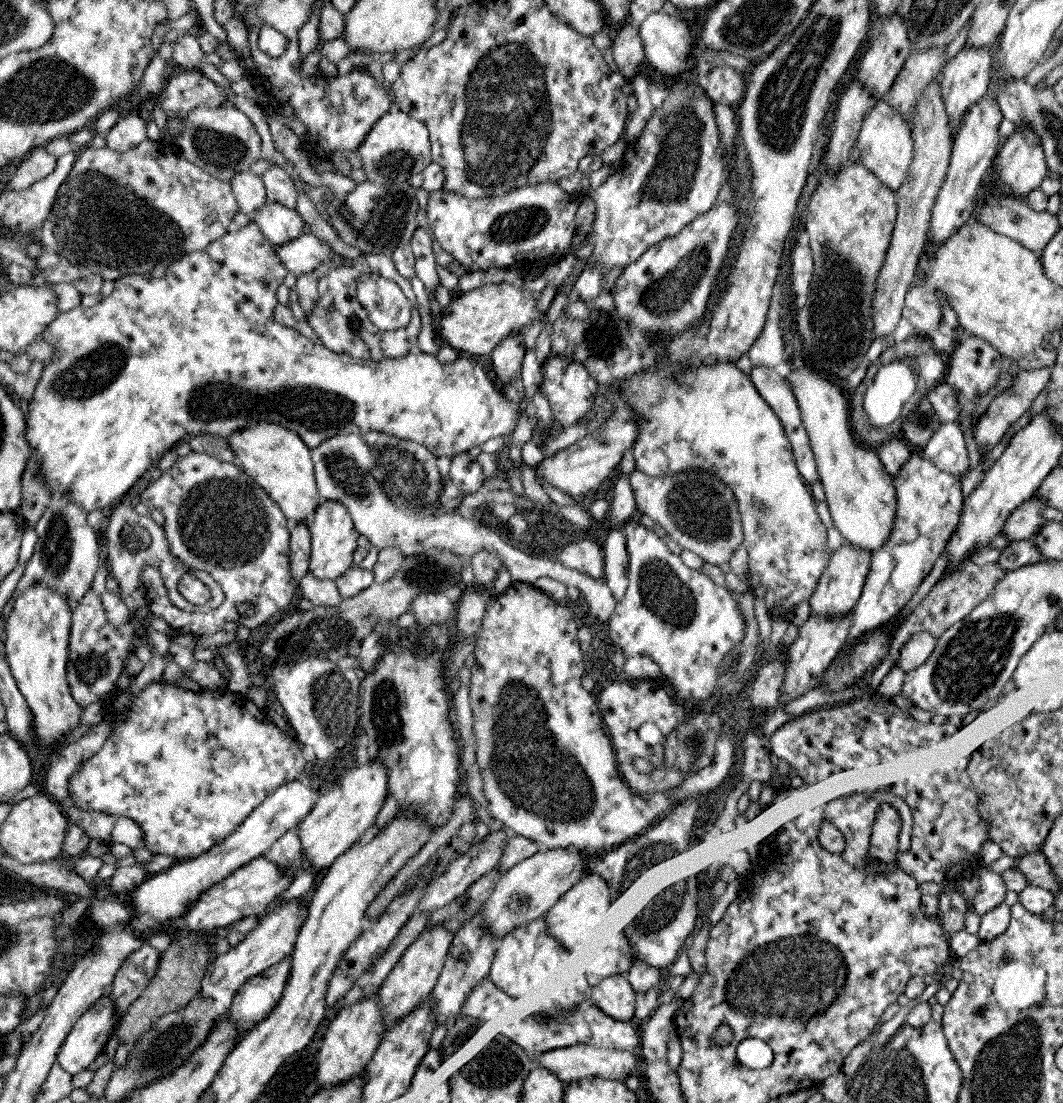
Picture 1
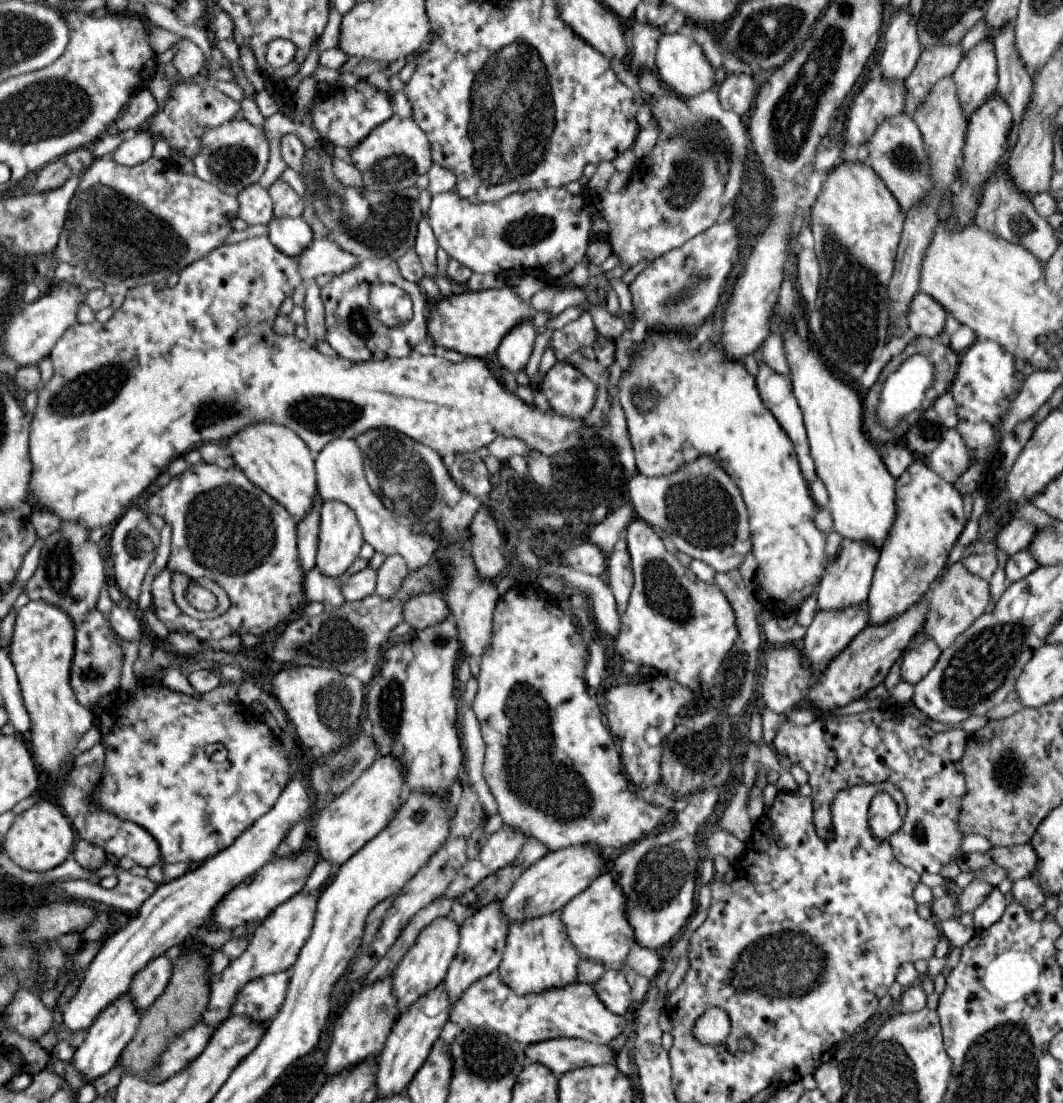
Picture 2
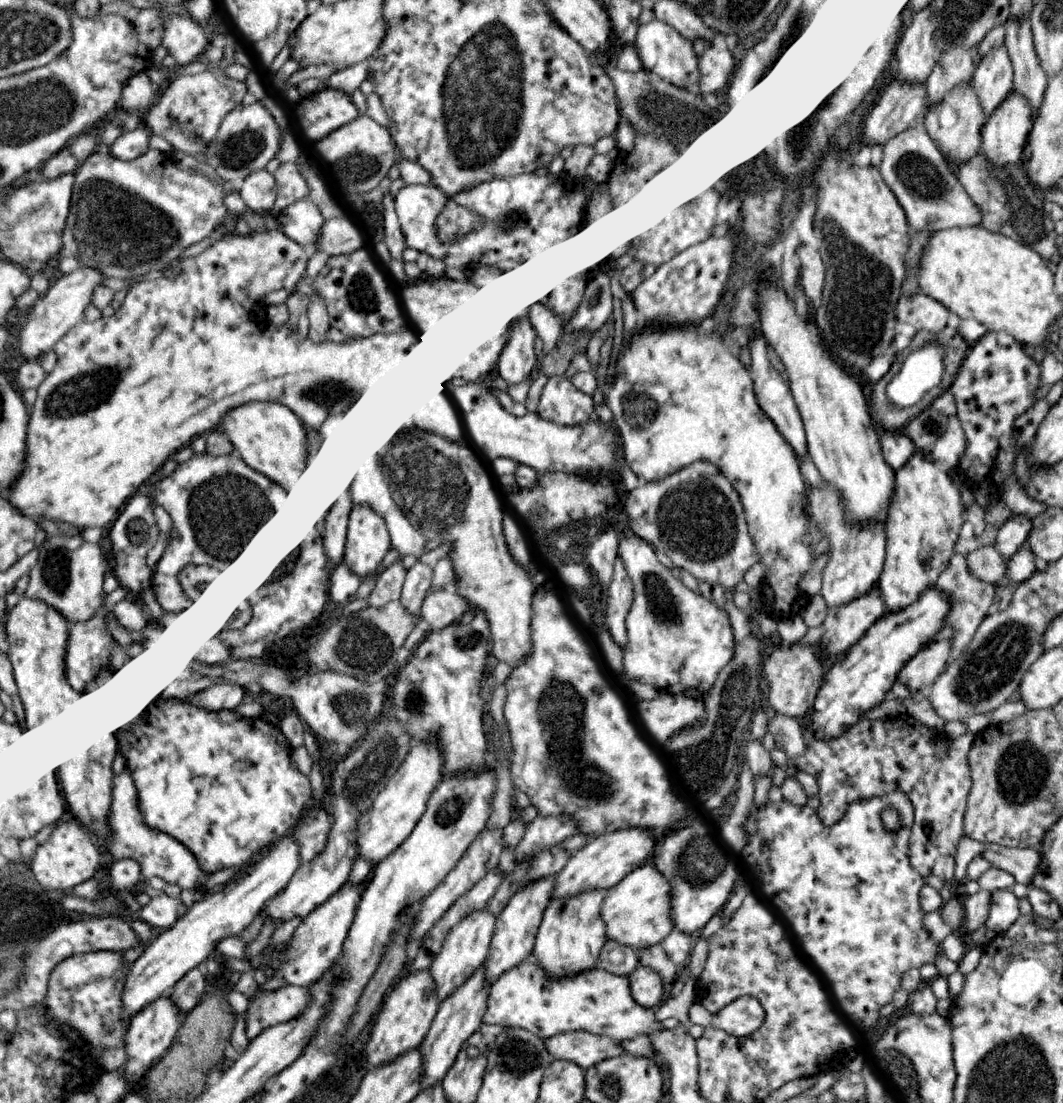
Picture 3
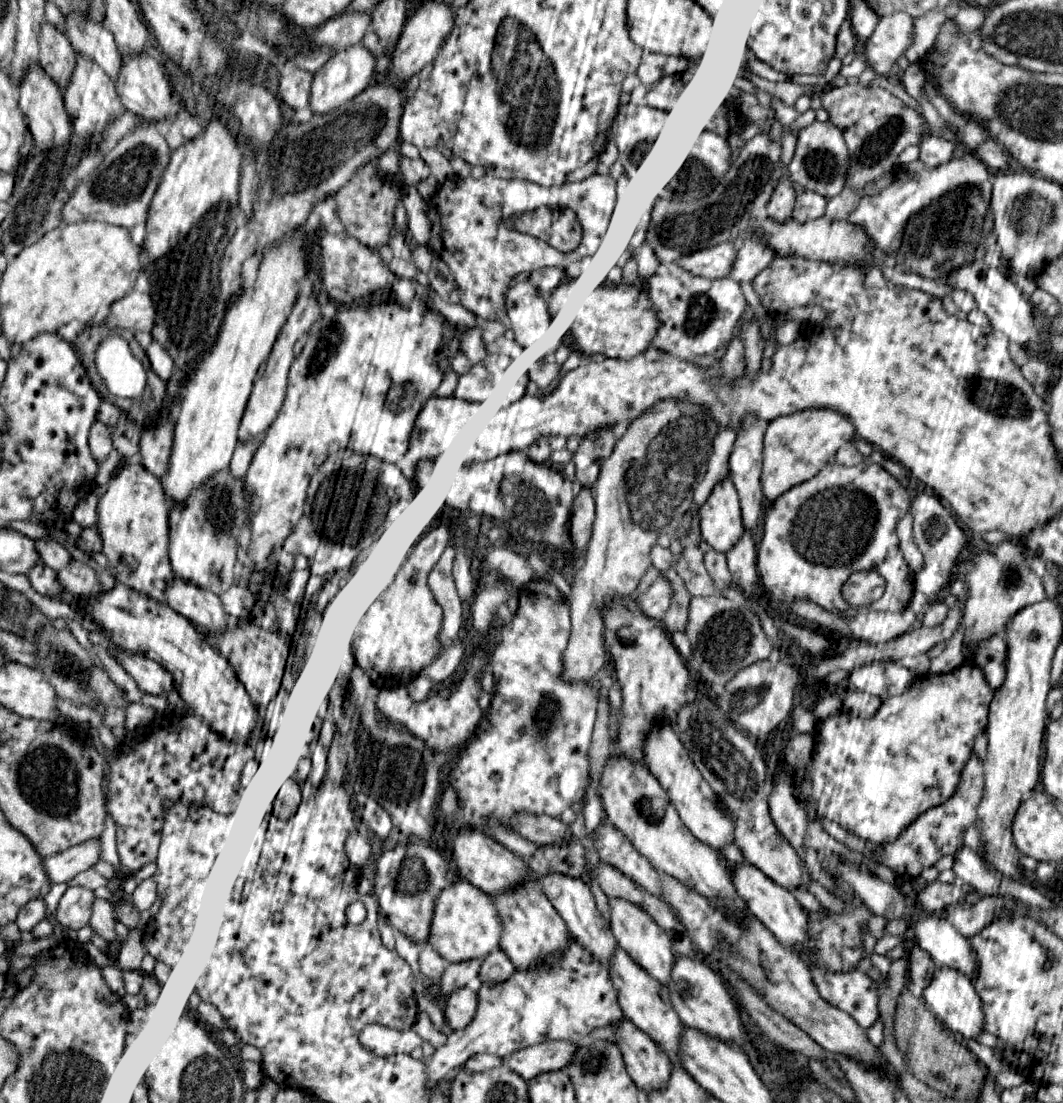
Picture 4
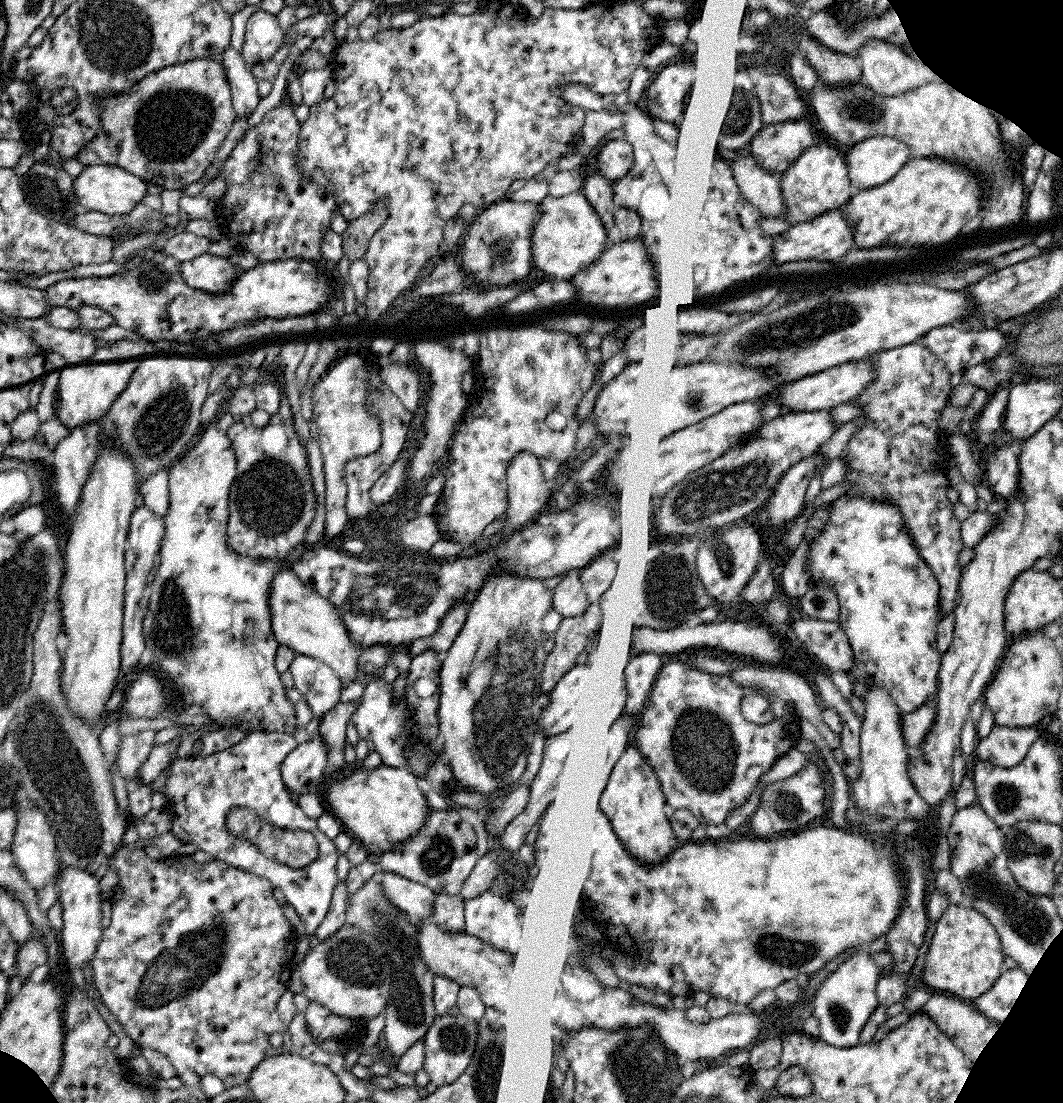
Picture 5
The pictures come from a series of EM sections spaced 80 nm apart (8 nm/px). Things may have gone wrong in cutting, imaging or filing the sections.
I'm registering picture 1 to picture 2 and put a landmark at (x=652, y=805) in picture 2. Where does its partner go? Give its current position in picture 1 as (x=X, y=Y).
(x=648, y=799)

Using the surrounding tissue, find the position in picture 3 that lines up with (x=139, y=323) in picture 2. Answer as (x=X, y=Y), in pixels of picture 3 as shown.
(x=141, y=317)

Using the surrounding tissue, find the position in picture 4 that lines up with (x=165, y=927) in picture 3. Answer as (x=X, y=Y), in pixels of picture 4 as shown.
(x=944, y=908)

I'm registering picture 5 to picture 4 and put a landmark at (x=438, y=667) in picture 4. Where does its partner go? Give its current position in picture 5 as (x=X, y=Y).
(x=405, y=396)

